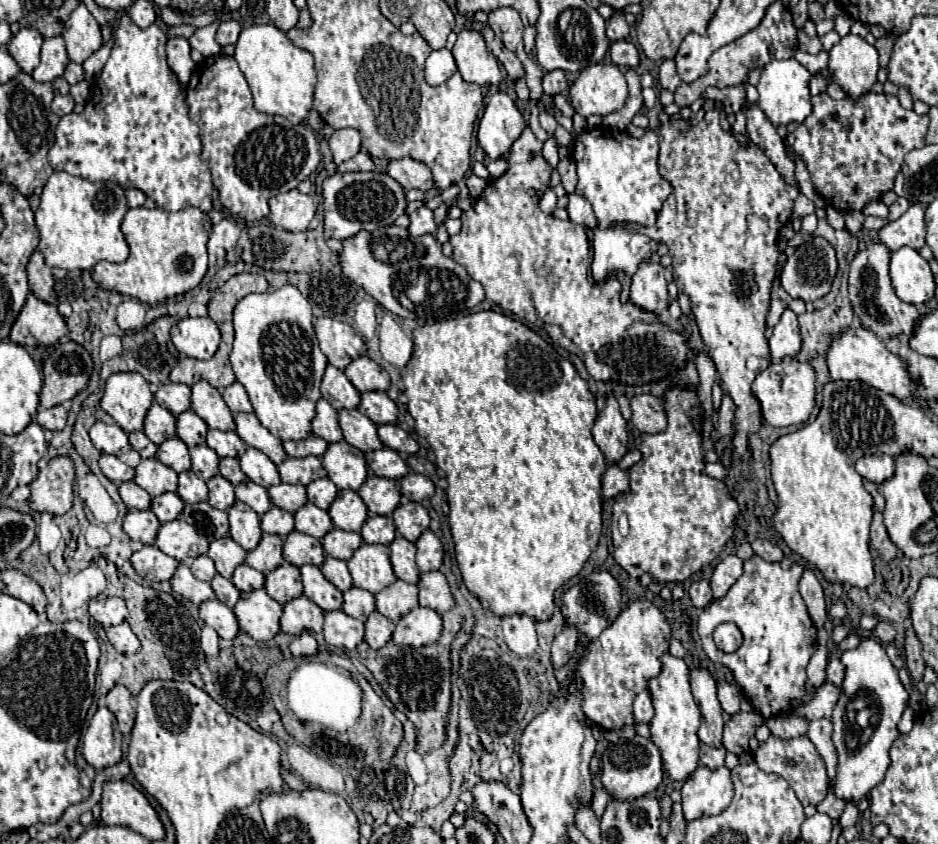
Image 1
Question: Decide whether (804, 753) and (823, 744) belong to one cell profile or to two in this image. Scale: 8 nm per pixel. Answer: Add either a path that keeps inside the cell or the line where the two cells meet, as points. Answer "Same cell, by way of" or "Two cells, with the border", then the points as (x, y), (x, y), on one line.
Two cells, with the border (806, 735), (825, 762), (826, 772), (831, 783)

